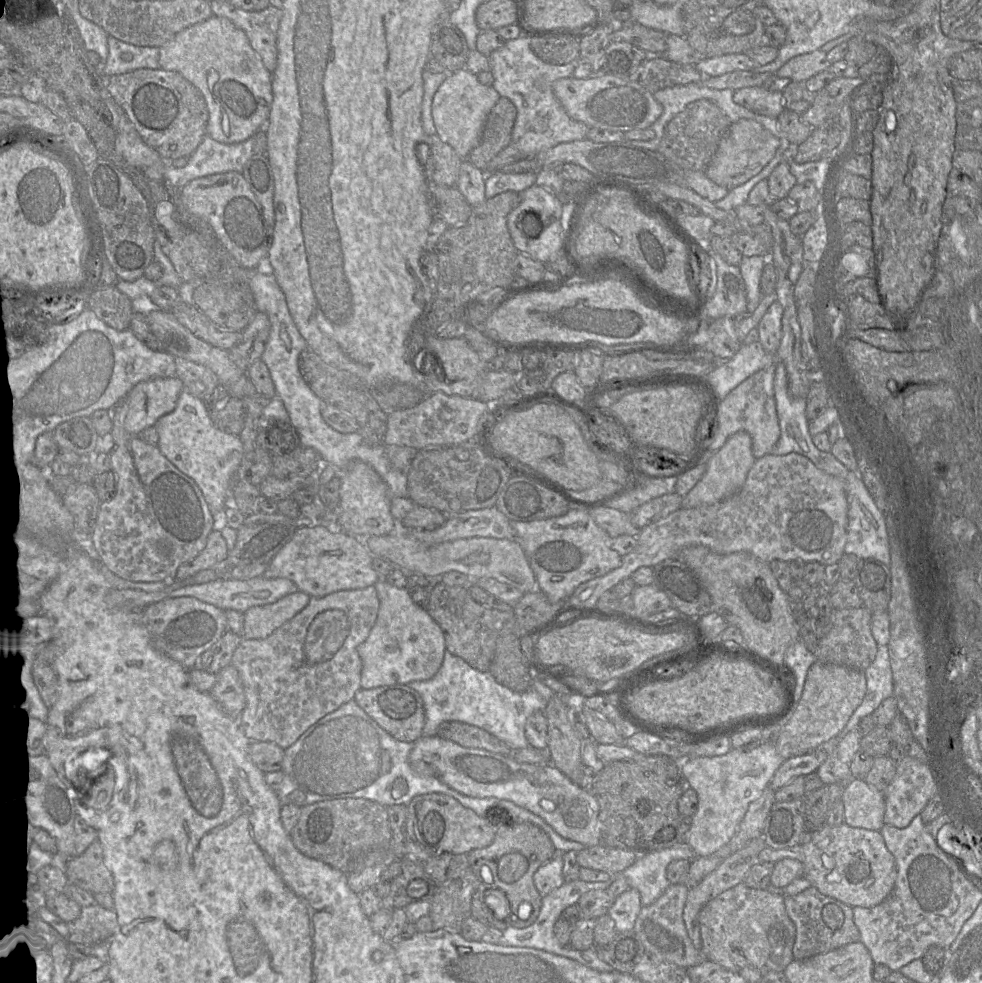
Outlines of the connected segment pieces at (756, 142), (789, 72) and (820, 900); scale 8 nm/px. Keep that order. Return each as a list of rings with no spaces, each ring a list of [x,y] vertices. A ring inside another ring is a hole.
[[[742,118],[732,123],[722,137],[705,174],[717,185],[730,190],[756,176],[771,161],[780,144],[780,139],[760,123]]]
[[[818,49],[813,52],[797,55],[788,60],[774,75],[788,78],[795,82],[805,82],[816,74],[830,67],[826,54]]]
[[[810,886],[794,896],[784,896],[785,909],[796,927],[793,945],[794,960],[810,958],[860,941],[860,933],[854,923],[853,909],[834,898],[823,895]]]

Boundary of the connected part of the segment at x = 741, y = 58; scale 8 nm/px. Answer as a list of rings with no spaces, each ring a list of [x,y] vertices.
[[[744,53],[703,58],[694,65],[703,77],[720,76],[733,71],[751,71],[758,65]]]

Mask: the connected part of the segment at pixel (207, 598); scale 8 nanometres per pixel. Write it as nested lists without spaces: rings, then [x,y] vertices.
[[[262,576],[247,580],[218,578],[207,583],[189,585],[173,590],[167,598],[193,597],[223,611],[234,610],[244,613],[251,607],[275,603],[284,596],[297,591],[299,591],[297,586],[286,578],[266,579]]]

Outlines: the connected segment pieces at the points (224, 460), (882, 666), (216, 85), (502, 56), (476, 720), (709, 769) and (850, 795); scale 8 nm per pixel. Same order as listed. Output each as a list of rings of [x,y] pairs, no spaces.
[[[186,390],[180,393],[175,409],[160,417],[155,428],[160,452],[195,481],[210,510],[221,515],[231,502],[231,486],[244,456],[240,437],[217,429],[209,418],[204,402]]]
[[[887,645],[878,646],[877,653],[873,662],[864,670],[865,678],[866,678],[866,693],[863,698],[861,704],[856,708],[854,713],[851,715],[847,724],[843,728],[843,730],[835,737],[833,737],[825,746],[821,748],[827,748],[831,751],[831,753],[835,754],[835,748],[838,746],[839,742],[846,736],[847,733],[856,729],[859,721],[873,713],[873,711],[880,705],[880,703],[894,695],[893,691],[893,677],[892,670],[889,660],[888,647]]]
[[[212,16],[209,19],[196,23],[192,26],[185,28],[175,35],[175,37],[159,48],[159,66],[161,69],[176,71],[182,74],[190,83],[192,83],[196,88],[200,90],[203,94],[205,103],[208,109],[209,117],[206,125],[206,135],[210,136],[212,139],[226,144],[243,142],[253,136],[256,132],[260,130],[260,127],[264,121],[269,118],[271,104],[273,100],[272,93],[272,73],[269,72],[259,55],[252,48],[249,39],[244,31],[234,25],[228,18],[220,16]]]
[[[521,35],[506,43],[489,55],[490,70],[494,76],[492,87],[512,101],[517,117],[512,132],[511,145],[523,154],[523,158],[535,157],[539,152],[560,143],[583,140],[588,126],[572,119],[553,92],[553,83],[573,76],[577,60],[563,65],[544,62],[531,49],[528,35]]]
[[[445,651],[442,665],[438,672],[428,680],[412,681],[407,684],[421,697],[425,710],[423,736],[435,736],[438,727],[446,721],[458,721],[482,728],[504,742],[510,749],[530,746],[525,736],[527,718],[535,712],[545,710],[547,701],[535,690],[529,689],[524,693],[514,692],[499,684],[489,672],[479,671],[470,666],[461,657]]]
[[[761,743],[752,750],[732,748],[721,756],[688,757],[680,761],[680,774],[686,781],[686,785],[696,791],[698,797],[698,808],[692,816],[691,827],[684,839],[684,842],[692,847],[697,857],[709,856],[730,841],[749,805],[762,795],[765,788],[770,785],[775,772],[785,760],[777,752],[775,744]]]
[[[852,778],[845,783],[841,798],[844,823],[851,827],[880,831],[884,823],[885,795],[864,779]]]

